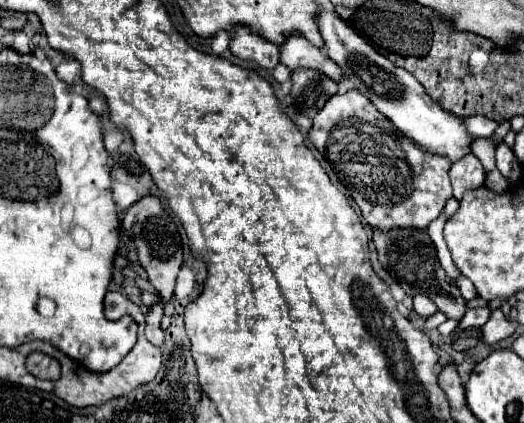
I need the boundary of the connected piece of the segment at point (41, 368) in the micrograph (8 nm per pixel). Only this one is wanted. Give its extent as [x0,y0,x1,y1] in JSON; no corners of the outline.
[27,352,59,380]

